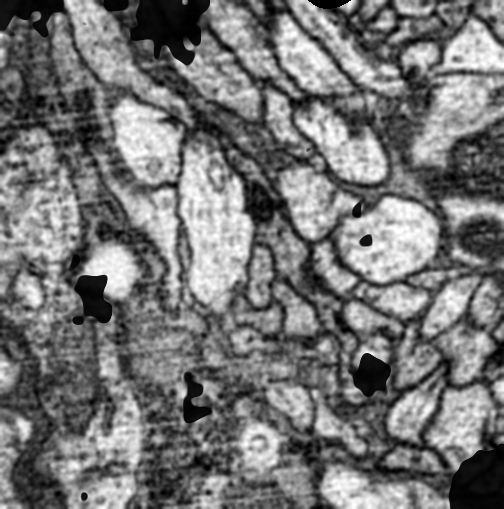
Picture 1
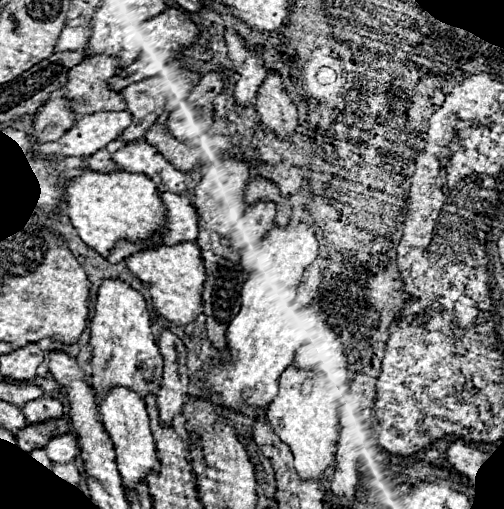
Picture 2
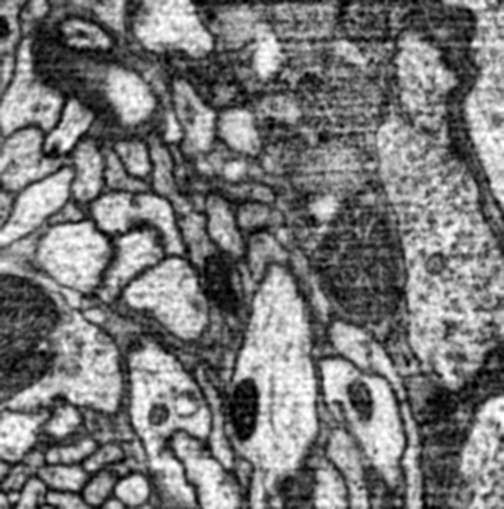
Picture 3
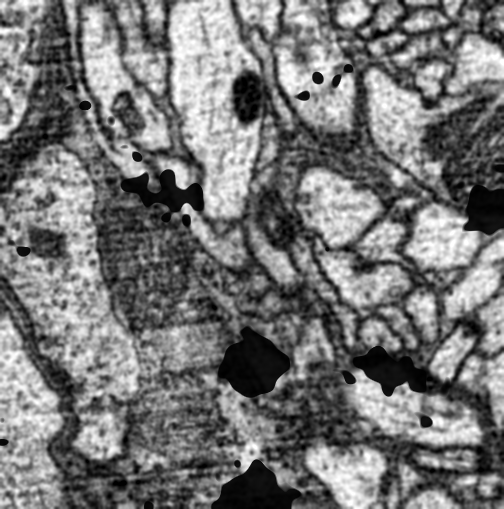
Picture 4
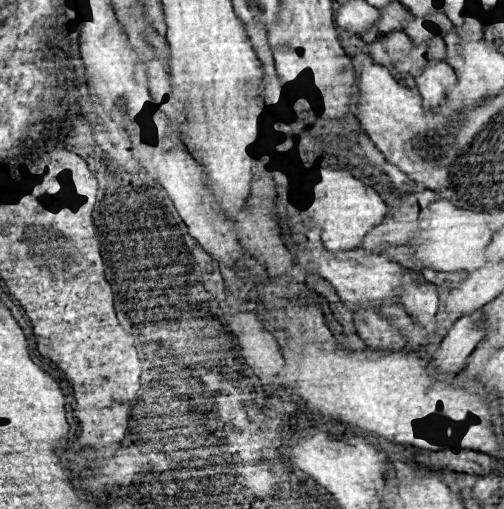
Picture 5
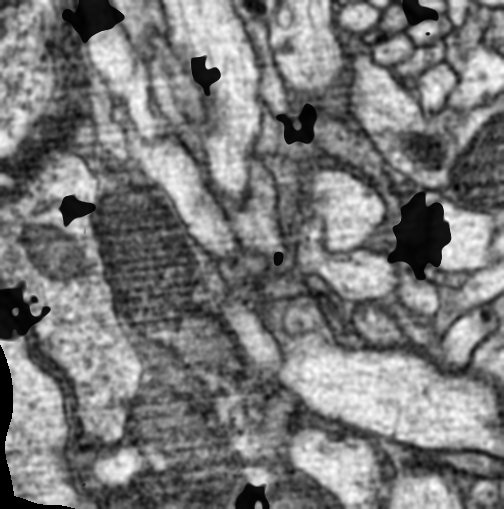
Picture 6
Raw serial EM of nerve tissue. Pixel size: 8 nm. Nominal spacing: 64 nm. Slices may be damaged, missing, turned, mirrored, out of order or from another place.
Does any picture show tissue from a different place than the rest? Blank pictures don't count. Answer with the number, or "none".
none

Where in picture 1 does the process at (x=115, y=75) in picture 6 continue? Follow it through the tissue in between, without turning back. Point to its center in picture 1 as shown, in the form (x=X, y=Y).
(x=150, y=141)

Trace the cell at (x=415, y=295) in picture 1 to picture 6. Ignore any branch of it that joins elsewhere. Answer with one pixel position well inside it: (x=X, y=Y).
(x=361, y=276)

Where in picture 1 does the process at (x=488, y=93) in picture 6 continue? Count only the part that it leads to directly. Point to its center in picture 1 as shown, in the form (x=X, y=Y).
(x=474, y=49)

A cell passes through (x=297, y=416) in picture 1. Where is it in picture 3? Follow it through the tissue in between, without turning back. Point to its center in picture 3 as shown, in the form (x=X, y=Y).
(x=236, y=127)

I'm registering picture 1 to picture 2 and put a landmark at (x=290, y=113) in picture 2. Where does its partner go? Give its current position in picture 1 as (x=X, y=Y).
(x=272, y=395)

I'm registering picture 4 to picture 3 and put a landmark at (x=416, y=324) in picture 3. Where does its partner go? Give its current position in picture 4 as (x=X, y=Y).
(x=83, y=200)

